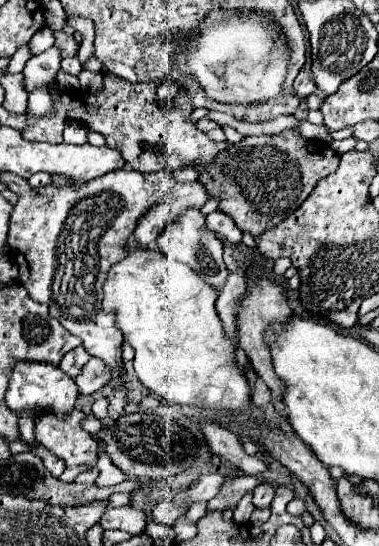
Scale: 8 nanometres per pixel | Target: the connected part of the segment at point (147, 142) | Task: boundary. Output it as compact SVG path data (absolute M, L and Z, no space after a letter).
M106 73L104 85L100 91L90 93L86 89L66 89L66 91L54 93L52 103L54 103L54 109L52 109L50 117L34 117L26 111L26 129L20 131L24 139L62 143L66 119L82 121L90 131L104 135L106 145L120 151L126 165L130 165L136 171L152 173L152 171L160 171L162 165L178 165L176 169L182 169L184 165L196 165L200 169L198 181L202 185L206 185L206 189L212 197L220 199L218 209L228 213L240 231L250 231L252 235L260 235L266 229L272 229L280 221L284 221L288 217L288 209L290 209L290 213L296 211L304 203L304 199L312 193L316 183L322 177L334 173L340 163L340 157L330 147L326 147L320 141L306 141L294 129L286 129L280 135L272 135L272 137L246 137L244 141L240 141L236 145L232 145L228 141L216 143L196 127L196 123L190 117L194 111L192 99L186 93L186 87L178 85L172 79L148 81L148 83L128 83L128 81L120 79L118 75Z

